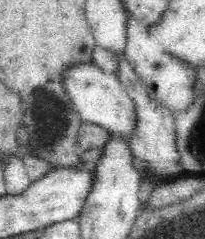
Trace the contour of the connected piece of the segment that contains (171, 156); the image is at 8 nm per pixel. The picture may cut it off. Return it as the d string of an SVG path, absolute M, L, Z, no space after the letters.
M118 58L117 61L119 67L116 76L138 106L139 127L129 141L128 149L132 157L146 161L146 172L143 173L143 177L152 184L152 189L162 184L174 183L186 173L177 146L174 115L169 113L168 109L161 107L154 97L148 95L144 85L136 78L136 74L132 72L125 58Z

